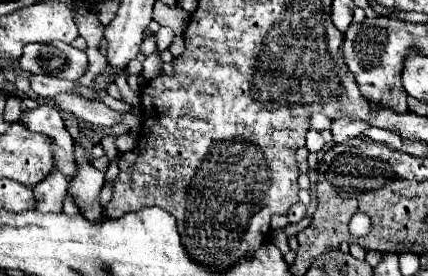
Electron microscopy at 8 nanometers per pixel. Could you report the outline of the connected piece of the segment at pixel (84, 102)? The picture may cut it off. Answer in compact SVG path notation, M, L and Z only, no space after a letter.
M61 93L55 97L55 105L67 113L73 113L77 119L109 129L117 123L123 121L121 113L109 109L107 105L103 105L101 101L89 101L81 95L69 95L69 93Z

